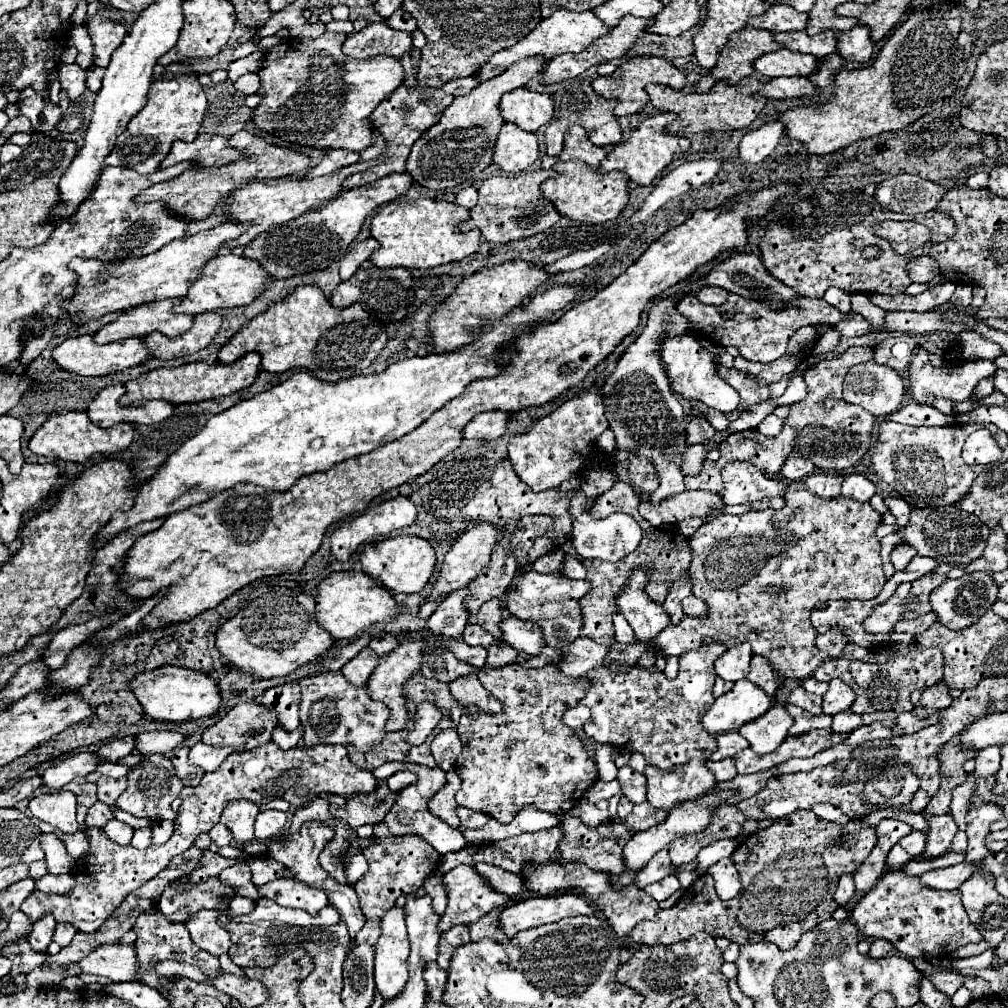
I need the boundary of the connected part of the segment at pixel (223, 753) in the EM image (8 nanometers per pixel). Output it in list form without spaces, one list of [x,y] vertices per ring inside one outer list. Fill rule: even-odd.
[[[198,741],[194,747],[190,747],[190,765],[196,765],[200,769],[214,771],[220,767],[220,763],[232,753],[232,749],[228,747],[210,747],[204,745],[202,741]]]

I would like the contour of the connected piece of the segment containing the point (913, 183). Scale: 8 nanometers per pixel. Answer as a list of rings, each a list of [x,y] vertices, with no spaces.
[[[896,175],[876,187],[876,201],[890,211],[918,215],[936,209],[946,189],[940,183],[916,175]]]

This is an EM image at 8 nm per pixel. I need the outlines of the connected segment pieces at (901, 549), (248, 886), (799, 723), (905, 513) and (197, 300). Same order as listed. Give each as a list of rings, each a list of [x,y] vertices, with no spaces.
[[[898,545],[890,555],[890,560],[896,571],[904,570],[908,563],[916,556],[916,550],[908,545]]]
[[[242,861],[242,863],[236,863],[228,869],[224,869],[220,875],[220,879],[224,879],[228,885],[234,885],[238,889],[240,895],[244,897],[250,897],[250,899],[258,899],[258,891],[256,887],[250,883],[250,873],[248,873],[248,863]]]
[[[786,703],[786,709],[788,713],[794,717],[794,725],[790,727],[790,735],[800,735],[800,733],[806,733],[808,729],[820,729],[820,727],[830,727],[832,725],[832,717],[830,715],[812,715],[800,707],[794,707],[790,703]]]
[[[892,495],[886,497],[884,503],[886,503],[888,511],[896,517],[896,529],[904,527],[904,525],[908,523],[908,519],[910,519],[910,505],[908,505],[904,499],[900,499],[900,497],[892,497]]]
[[[220,253],[212,261],[208,261],[202,269],[202,275],[198,277],[196,285],[190,287],[188,295],[176,305],[176,313],[190,313],[190,315],[200,315],[206,311],[218,311],[226,307],[240,307],[240,305],[250,305],[264,289],[268,283],[274,279],[264,273],[264,267],[258,261],[252,261],[244,255],[234,255],[234,253]]]

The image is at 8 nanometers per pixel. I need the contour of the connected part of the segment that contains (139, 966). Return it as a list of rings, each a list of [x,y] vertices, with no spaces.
[[[152,909],[148,913],[142,913],[136,921],[136,925],[132,927],[132,931],[138,935],[136,943],[134,943],[134,949],[136,949],[136,979],[134,981],[140,981],[144,985],[152,985],[154,989],[164,989],[164,985],[172,985],[172,981],[178,981],[180,977],[172,975],[172,977],[164,977],[164,975],[158,975],[156,973],[156,965],[164,959],[170,959],[170,961],[186,961],[190,965],[196,965],[202,969],[202,973],[208,973],[208,977],[216,977],[216,973],[220,973],[220,963],[214,955],[210,953],[204,953],[202,949],[198,949],[186,927],[184,925],[174,925],[170,921],[164,921],[164,915],[158,911],[158,909]]]

